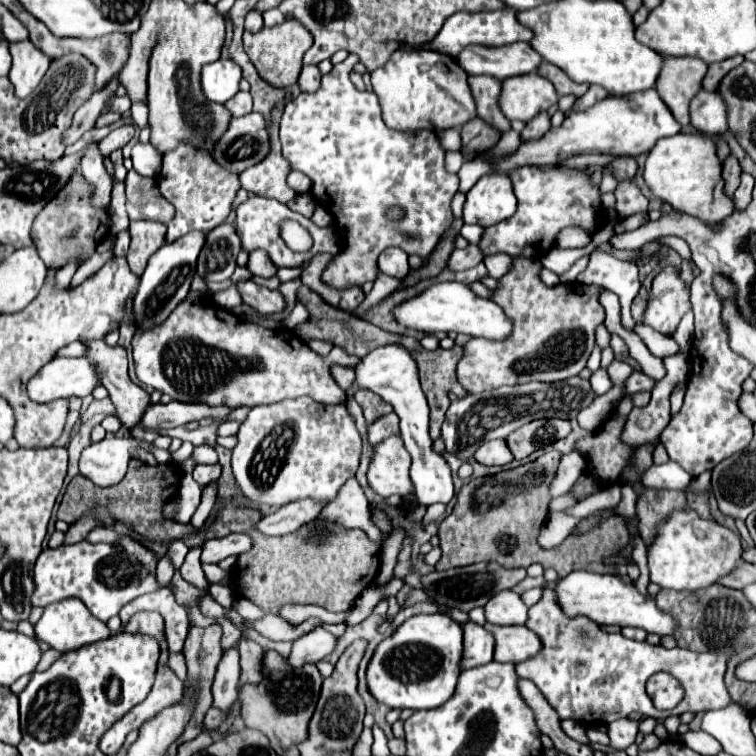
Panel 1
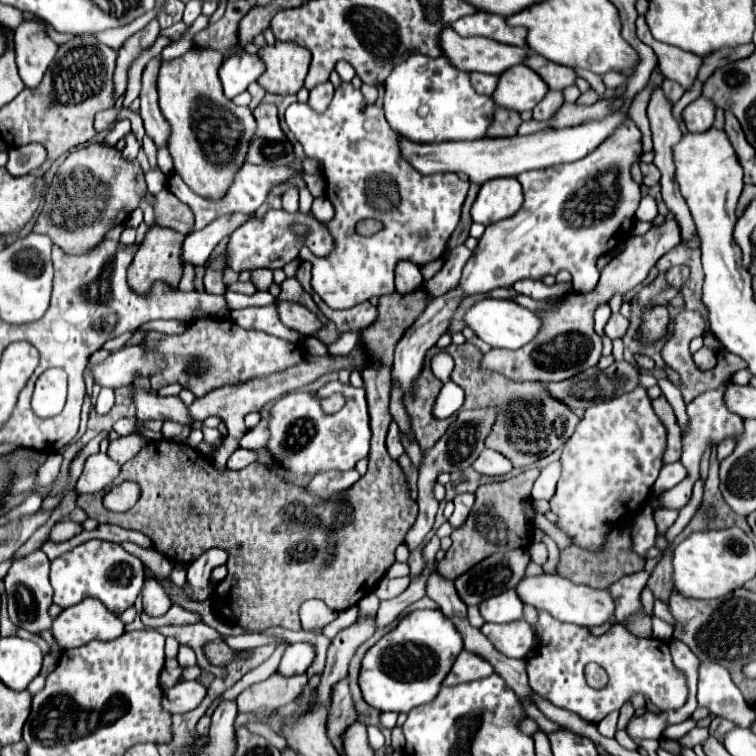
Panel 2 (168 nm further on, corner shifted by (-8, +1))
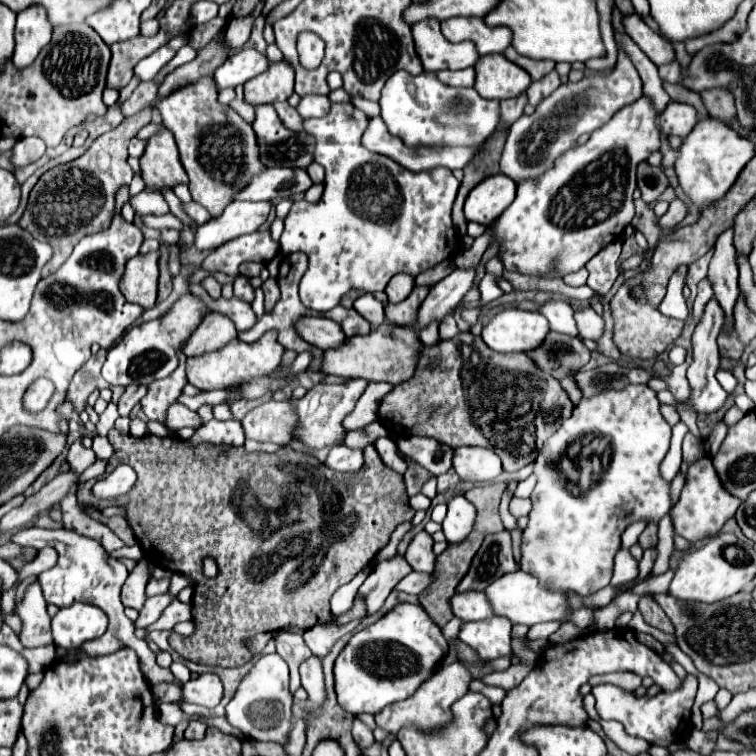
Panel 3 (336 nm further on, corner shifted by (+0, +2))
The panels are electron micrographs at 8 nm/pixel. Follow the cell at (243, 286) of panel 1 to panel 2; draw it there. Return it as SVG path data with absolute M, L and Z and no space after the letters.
M283 301L283 303L277 303L277 309L279 309L281 321L287 327L291 327L293 331L301 333L303 337L313 337L321 329L319 317L315 313L311 313L309 309L305 309L303 305L299 305L299 303Z

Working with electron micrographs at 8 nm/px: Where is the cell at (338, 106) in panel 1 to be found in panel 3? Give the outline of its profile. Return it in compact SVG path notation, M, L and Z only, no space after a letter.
M349 102L331 104L329 114L323 118L303 120L303 130L315 138L315 162L325 168L325 192L315 206L291 208L281 234L281 252L305 252L309 256L309 268L299 284L299 296L307 308L317 312L335 308L351 290L363 290L367 294L383 292L395 274L405 272L417 276L459 250L459 238L451 222L451 208L459 180L447 168L435 168L435 172L411 172L395 164L391 158L369 152L361 146L361 136L367 126L369 116Z

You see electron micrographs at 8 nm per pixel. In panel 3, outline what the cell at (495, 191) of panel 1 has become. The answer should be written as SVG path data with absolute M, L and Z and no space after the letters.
M493 174L479 182L465 200L465 218L489 226L515 198L515 182L509 176Z

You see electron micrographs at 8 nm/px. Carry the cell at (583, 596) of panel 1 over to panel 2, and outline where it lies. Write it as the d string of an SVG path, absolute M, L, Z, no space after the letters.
M541 573L535 577L523 577L519 585L515 587L517 597L525 605L533 605L537 611L547 611L551 617L563 621L563 623L575 623L581 627L593 627L603 625L613 615L615 605L607 589L593 589L589 585L575 585L565 577L559 577L557 573Z

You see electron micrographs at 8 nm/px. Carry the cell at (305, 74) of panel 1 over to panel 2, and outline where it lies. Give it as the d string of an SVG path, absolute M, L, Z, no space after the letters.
M327 81L327 83L321 83L315 89L311 89L307 105L311 105L311 109L315 109L317 113L323 113L327 109L327 105L331 103L331 97L333 97L333 85Z

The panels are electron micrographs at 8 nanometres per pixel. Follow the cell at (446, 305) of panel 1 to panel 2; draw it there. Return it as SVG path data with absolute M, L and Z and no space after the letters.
M483 299L475 303L467 315L465 315L467 325L481 337L485 343L491 347L501 347L501 349L519 349L525 343L529 343L541 329L539 315L517 305L515 301L499 301L499 299Z

